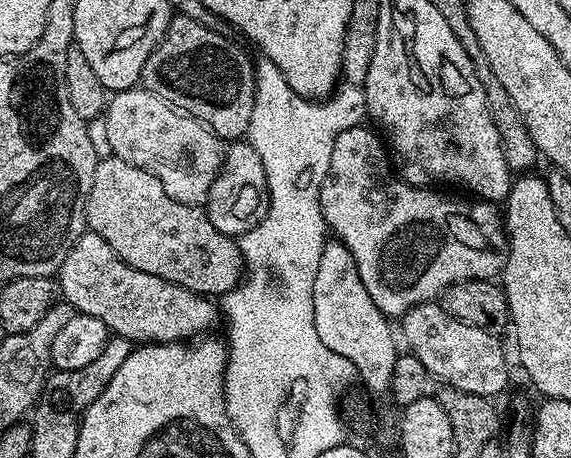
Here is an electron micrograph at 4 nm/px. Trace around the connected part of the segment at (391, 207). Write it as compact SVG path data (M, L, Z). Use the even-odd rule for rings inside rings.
M365 127L348 128L335 138L335 146L331 150L331 166L329 173L325 175L325 185L321 188L321 213L325 215L328 231L345 244L347 250L351 252L351 258L355 258L355 266L359 268L359 278L363 278L363 286L367 286L367 294L371 294L371 302L375 302L375 306L379 306L383 315L400 318L410 312L412 308L436 301L441 293L448 290L452 284L458 284L464 280L493 280L496 272L498 275L504 269L507 255L507 237L502 213L498 209L496 212L493 209L496 207L492 203L474 202L472 199L469 199L470 201L456 200L453 196L444 196L441 193L444 191L434 190L429 186L409 184L406 180L401 179L400 175L395 174L391 167L391 160L387 155L387 148L382 137L372 127L369 127L370 129Z

